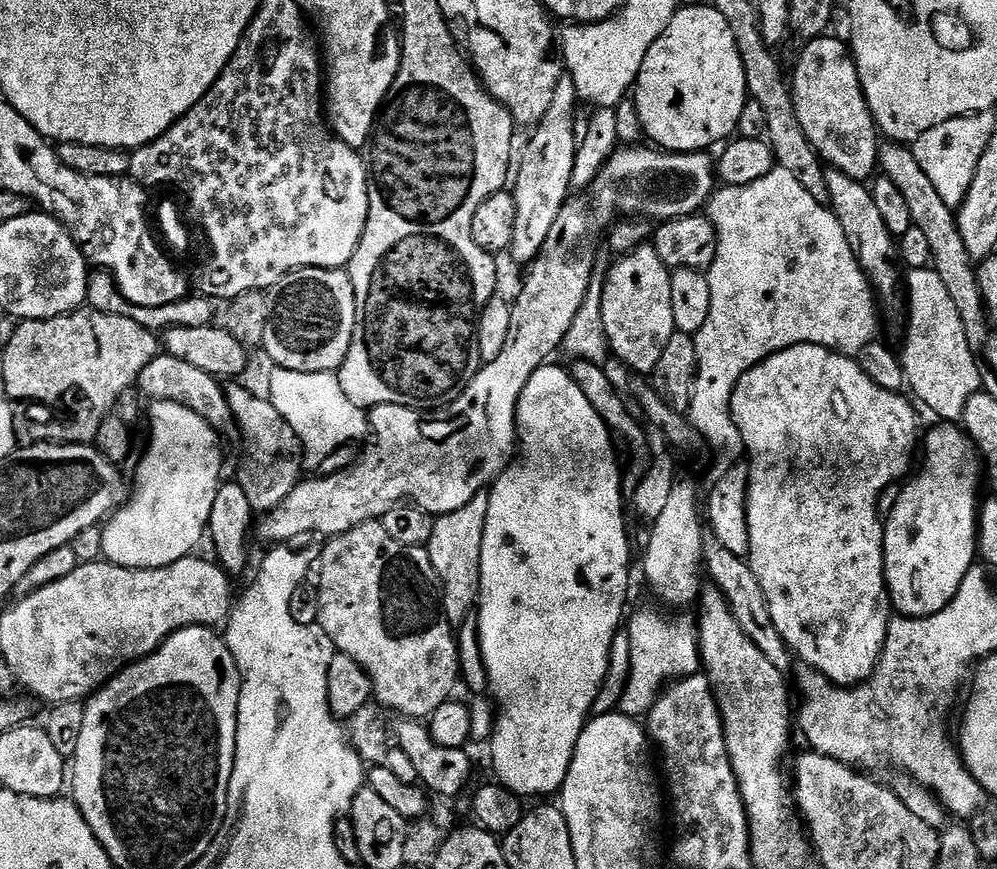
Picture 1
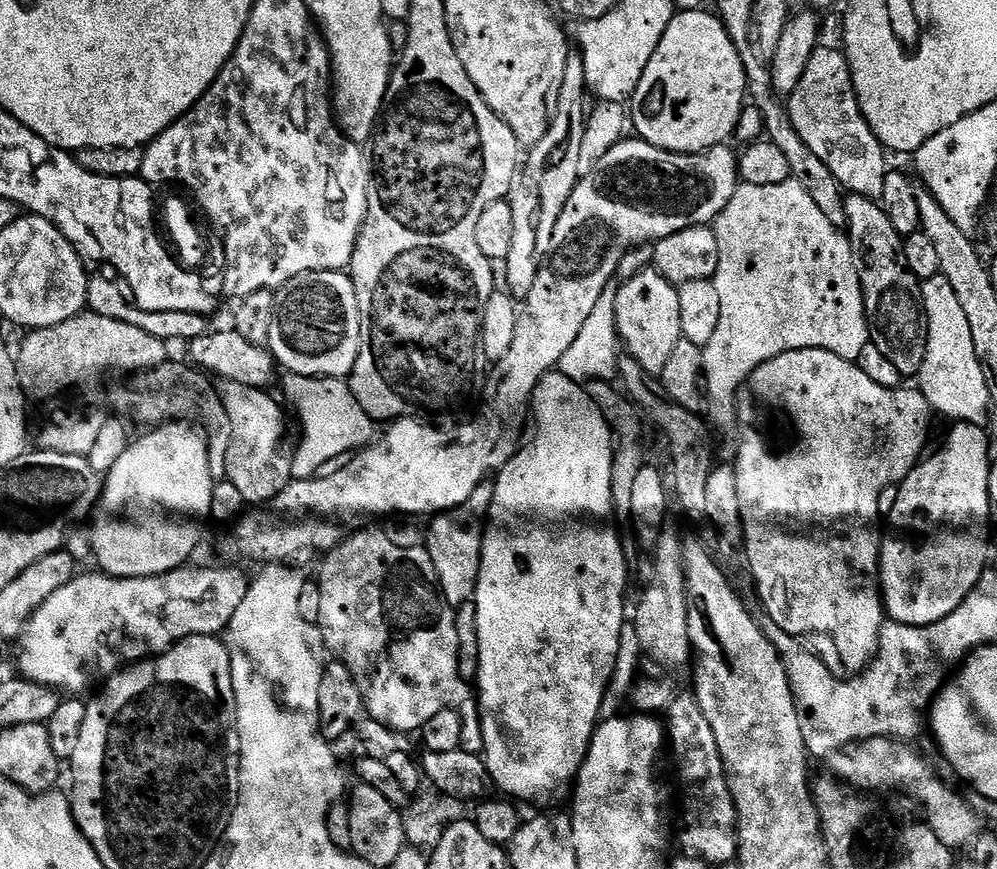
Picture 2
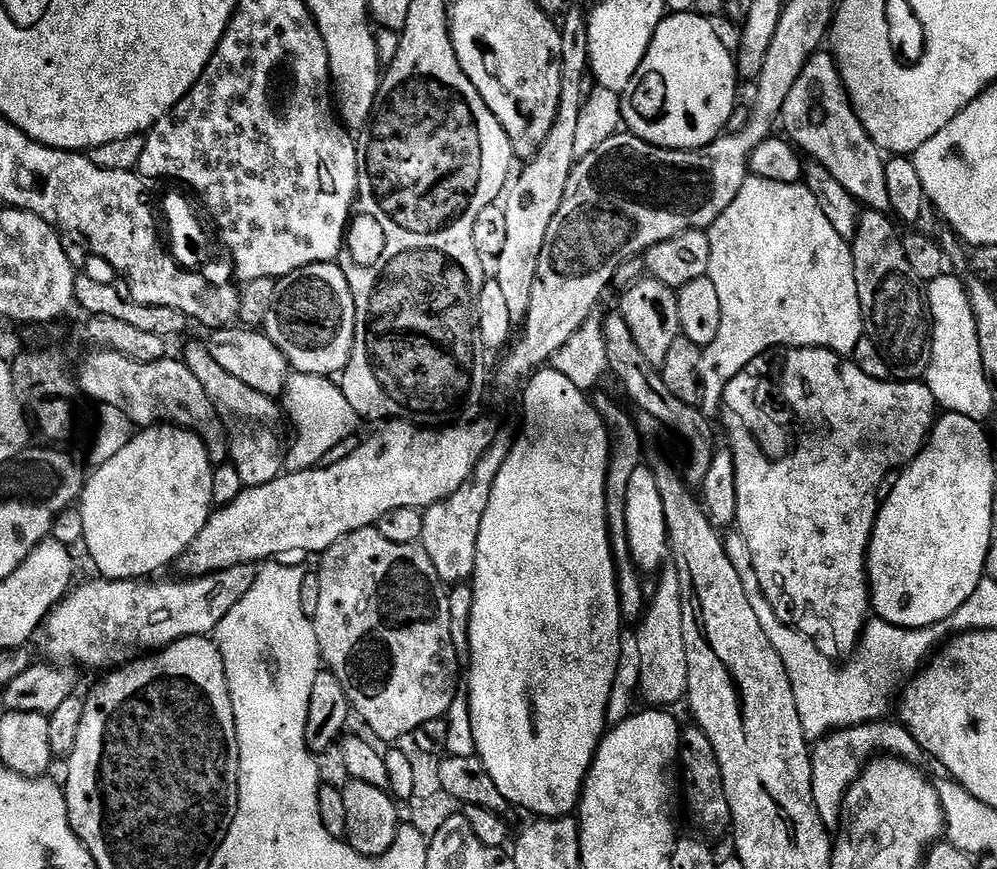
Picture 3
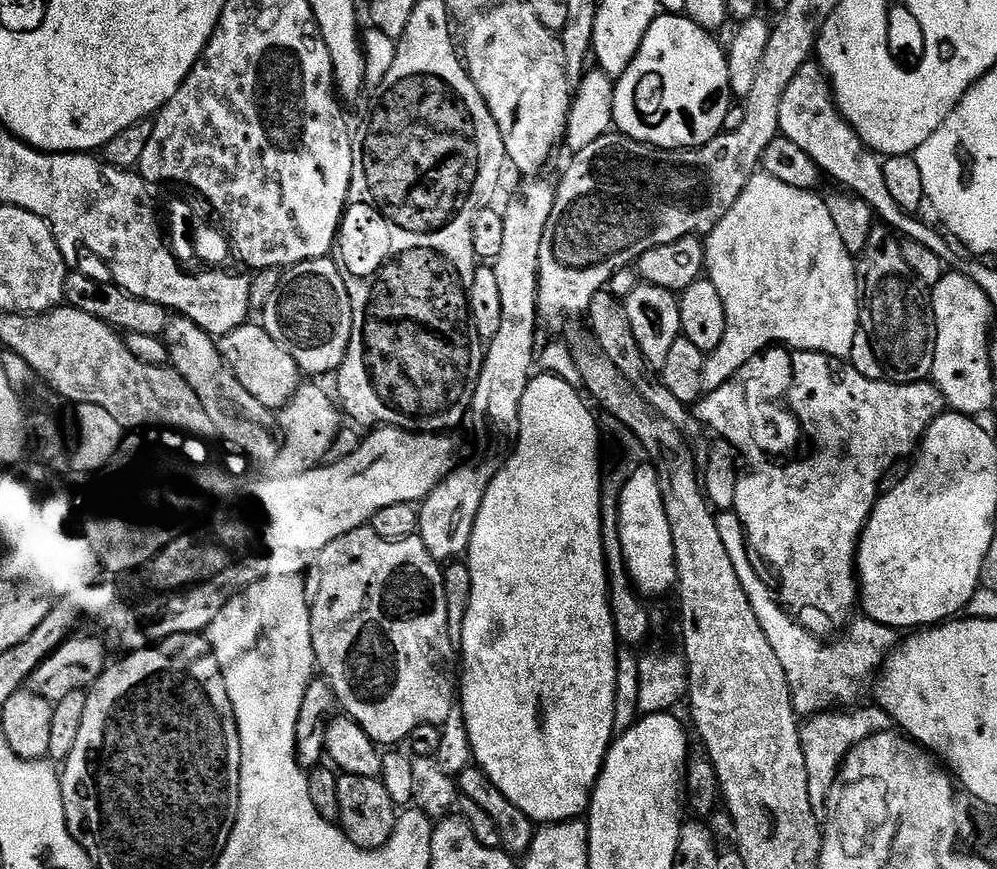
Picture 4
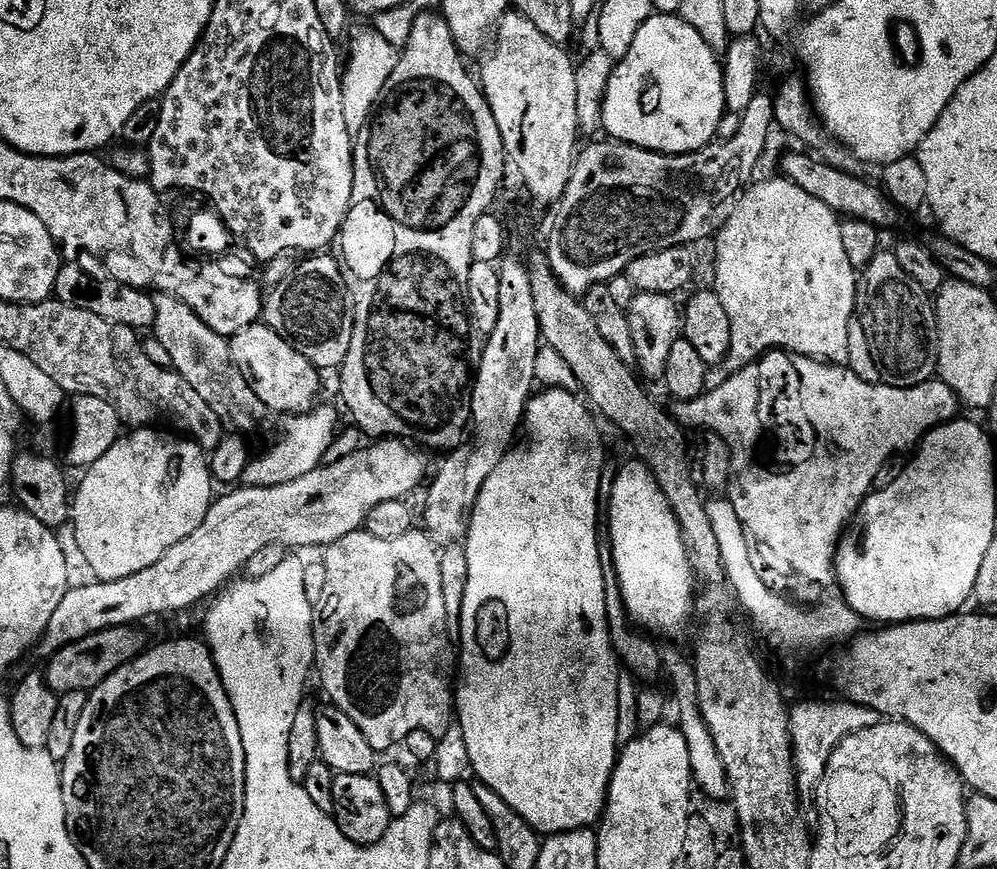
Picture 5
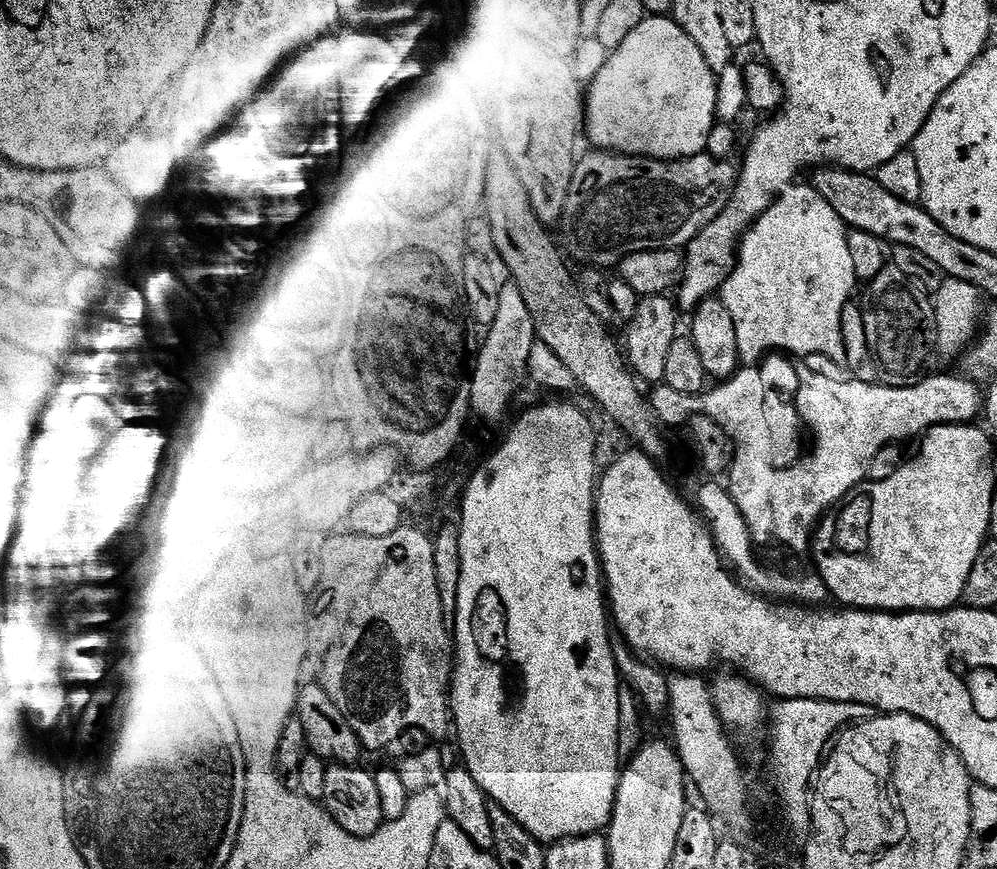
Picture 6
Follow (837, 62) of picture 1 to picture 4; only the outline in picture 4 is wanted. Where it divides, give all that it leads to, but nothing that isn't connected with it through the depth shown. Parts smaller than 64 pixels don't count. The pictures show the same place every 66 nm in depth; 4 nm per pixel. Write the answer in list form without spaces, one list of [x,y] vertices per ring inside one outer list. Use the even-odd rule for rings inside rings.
[[[819,62],[804,64],[802,70],[794,74],[794,82],[790,82],[790,86],[786,86],[786,94],[782,94],[782,110],[778,110],[778,118],[780,135],[794,142],[794,146],[806,150],[806,154],[810,154],[810,158],[820,167],[825,177],[833,176],[840,183],[837,185],[841,189],[862,197],[872,207],[873,213],[891,228],[893,233],[899,234],[904,240],[923,244],[940,259],[950,254],[942,243],[943,231],[935,232],[930,225],[916,220],[920,218],[904,212],[902,206],[898,206],[898,202],[890,198],[881,157],[864,145],[860,135],[840,113],[836,97],[832,95],[832,81]]]

